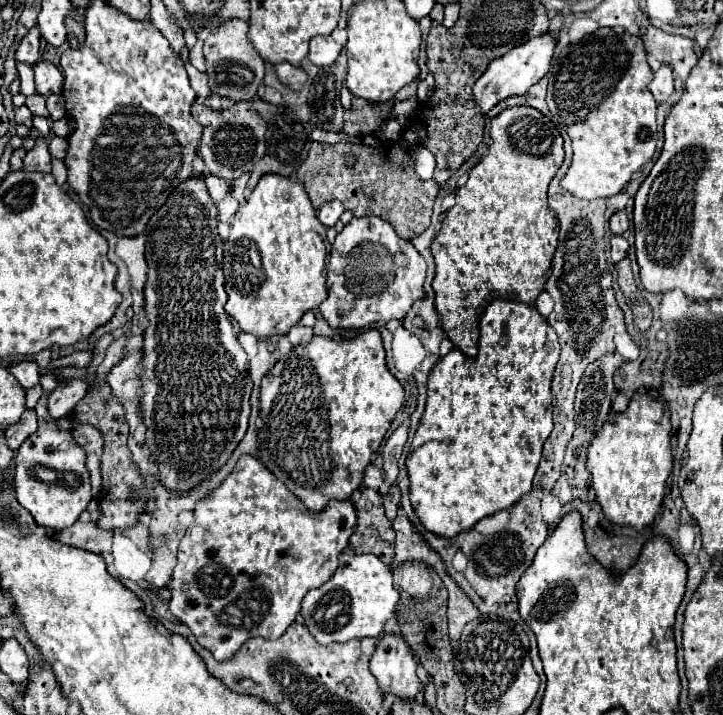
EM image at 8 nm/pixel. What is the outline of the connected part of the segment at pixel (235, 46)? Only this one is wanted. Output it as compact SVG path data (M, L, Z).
M230 19L220 23L218 31L210 33L204 41L204 59L208 67L208 87L212 93L228 97L232 101L248 101L256 97L256 91L264 79L264 61L248 43L246 21Z

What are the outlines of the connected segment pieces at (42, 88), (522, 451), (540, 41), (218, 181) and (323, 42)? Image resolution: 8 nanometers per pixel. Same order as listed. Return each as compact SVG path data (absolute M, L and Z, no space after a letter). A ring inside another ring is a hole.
M48 61L36 63L34 73L36 73L36 91L38 91L40 95L48 97L48 95L52 95L52 93L60 93L60 91L62 91L64 77L62 77L62 73L58 71L58 67L54 67L52 63L48 63Z
M496 299L486 307L479 332L476 357L466 357L452 349L432 369L426 411L406 459L412 507L420 523L440 537L470 531L480 519L512 507L526 495L540 463L542 445L552 431L550 383L560 355L556 331L534 305Z
M544 33L540 37L532 37L526 43L514 47L512 51L508 51L506 55L494 59L486 73L476 81L474 85L474 97L476 103L480 105L482 113L488 113L496 103L500 103L506 97L514 97L514 95L522 95L526 93L534 83L538 83L550 69L550 61L554 55L554 47L556 47L558 39L552 33Z
M208 175L206 177L206 187L208 187L208 193L210 193L210 197L214 199L214 201L220 201L220 199L224 199L226 197L226 193L228 193L228 181L226 179L222 179L222 177L216 177L216 175Z
M312 37L310 39L310 55L308 59L314 63L314 65L332 65L338 55L340 55L342 47L332 39L332 37Z

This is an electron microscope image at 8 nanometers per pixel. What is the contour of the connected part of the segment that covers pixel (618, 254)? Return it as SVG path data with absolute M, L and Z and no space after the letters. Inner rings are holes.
M614 235L610 243L612 243L612 263L618 263L628 251L628 241L622 235Z

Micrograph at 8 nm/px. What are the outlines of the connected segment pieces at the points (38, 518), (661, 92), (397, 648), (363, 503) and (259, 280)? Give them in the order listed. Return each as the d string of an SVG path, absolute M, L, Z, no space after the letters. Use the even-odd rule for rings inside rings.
M44 375L40 379L42 385L42 397L36 405L38 415L38 429L32 433L26 443L16 453L16 477L14 477L14 493L18 503L28 509L34 517L34 521L42 527L50 527L52 531L66 529L74 525L74 521L80 517L80 513L88 507L92 495L90 495L90 473L86 467L86 453L84 449L72 439L72 433L66 429L58 429L56 419L48 413L48 393L52 393L58 387L58 381ZM36 465L50 467L56 471L54 483L44 483L36 475L30 475Z
M668 63L660 65L660 69L654 73L654 79L650 81L648 89L652 91L652 95L654 95L654 99L658 103L666 101L672 95L672 91L674 91L674 77L672 77L672 67Z
M380 635L380 641L370 657L370 671L378 679L382 693L392 691L396 697L414 699L420 691L416 661L402 635Z
M362 489L356 499L356 527L350 539L350 551L372 553L386 565L394 557L394 531L390 519L384 515L382 495L374 489Z
M264 175L234 215L232 231L224 245L224 279L228 293L226 313L240 325L240 331L252 333L258 339L286 335L306 311L316 309L328 297L324 265L326 227L318 221L304 187L280 175Z

